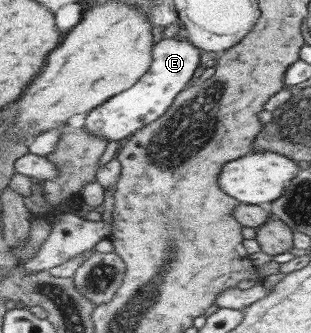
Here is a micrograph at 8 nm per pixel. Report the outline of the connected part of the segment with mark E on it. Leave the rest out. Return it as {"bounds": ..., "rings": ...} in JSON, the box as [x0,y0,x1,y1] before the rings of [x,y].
{"bounds":[85,31,201,144],"rings":[[[186,31],[180,33],[186,39],[171,37],[161,39],[154,45],[154,62],[145,76],[133,87],[113,96],[100,107],[94,108],[85,118],[85,127],[96,135],[107,137],[108,142],[116,140],[120,144],[129,140],[138,130],[160,119],[174,105],[177,94],[186,90],[193,80],[195,70],[201,66],[201,50],[190,39]]]}

